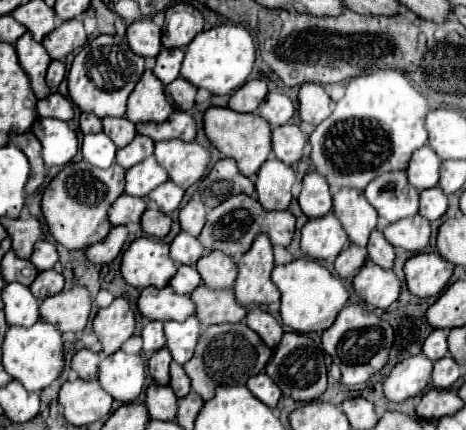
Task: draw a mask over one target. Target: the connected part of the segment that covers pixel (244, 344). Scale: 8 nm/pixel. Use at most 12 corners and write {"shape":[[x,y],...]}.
{"shape":[[243,323],[205,327],[183,365],[191,389],[245,385],[271,349]]}

